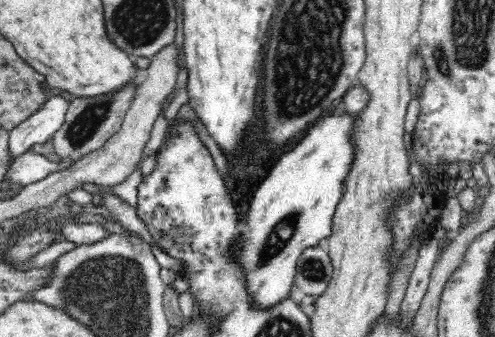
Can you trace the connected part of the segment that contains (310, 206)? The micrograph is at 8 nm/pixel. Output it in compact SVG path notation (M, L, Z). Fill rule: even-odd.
M329 111L293 149L280 157L255 189L243 221L249 230L239 232L233 239L228 257L243 272L245 292L257 310L268 310L290 295L300 255L332 234L343 179L353 161L353 121L354 115L343 112L333 116Z

